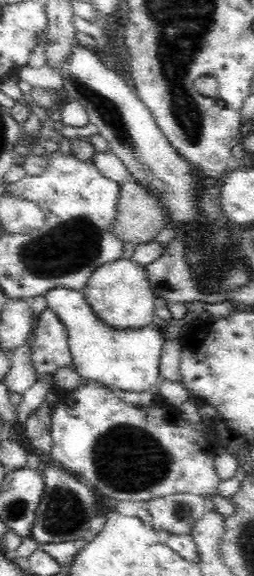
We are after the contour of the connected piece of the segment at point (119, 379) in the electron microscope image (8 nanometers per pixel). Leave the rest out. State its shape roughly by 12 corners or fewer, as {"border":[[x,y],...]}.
{"border":[[81,291],[44,295],[84,380],[155,392],[165,339],[117,330]]}

